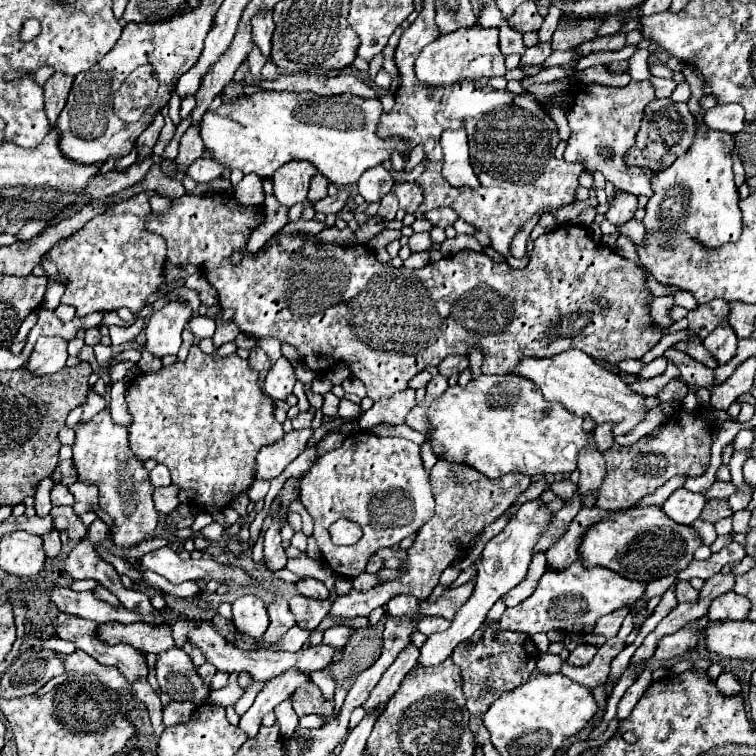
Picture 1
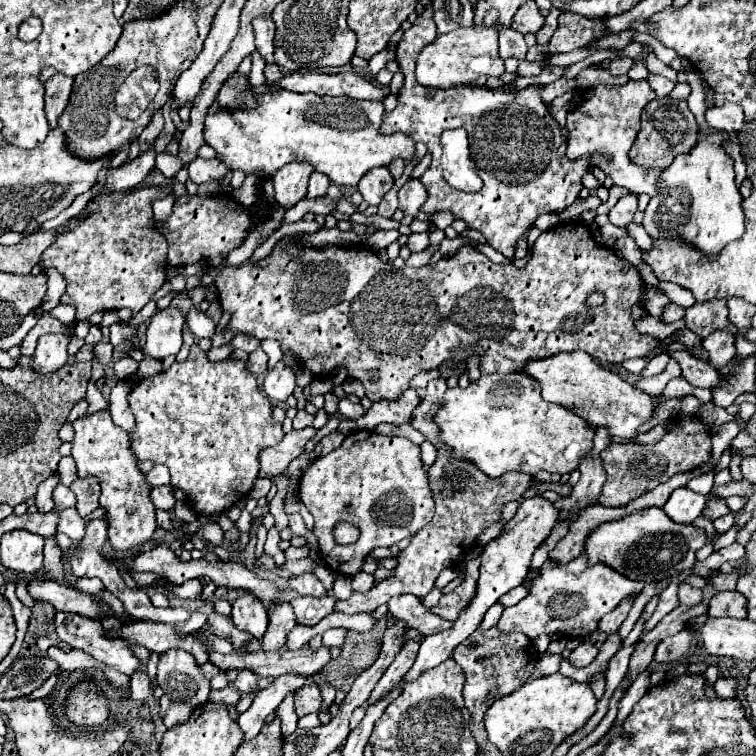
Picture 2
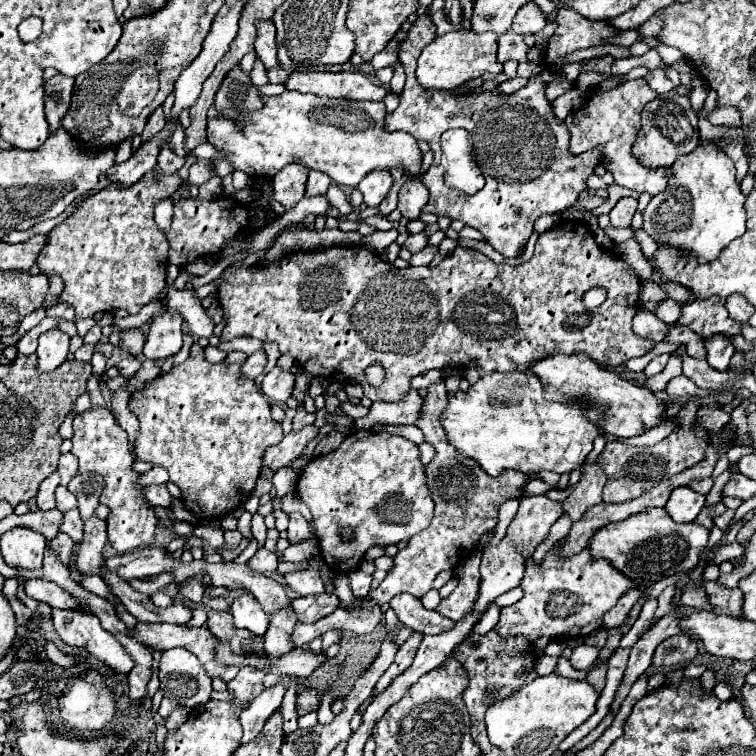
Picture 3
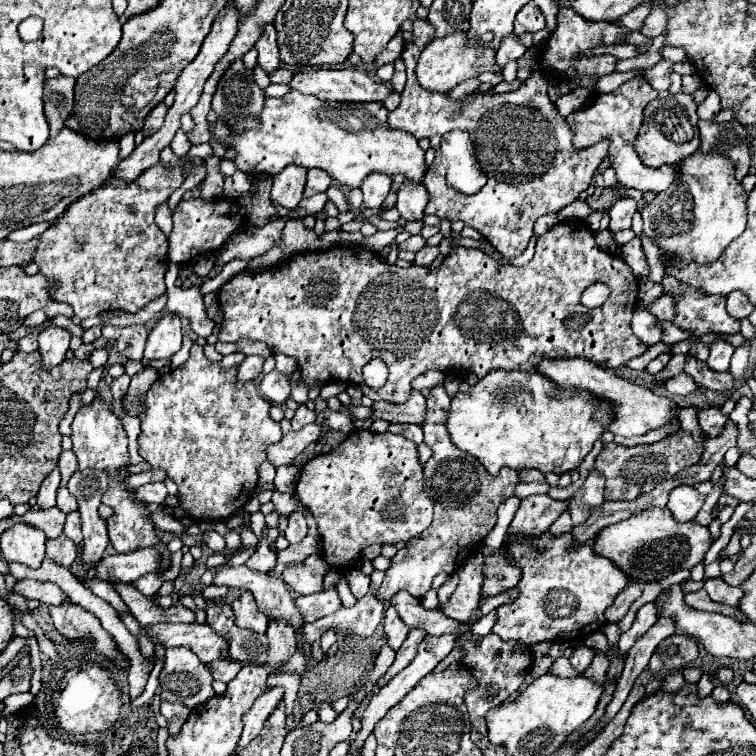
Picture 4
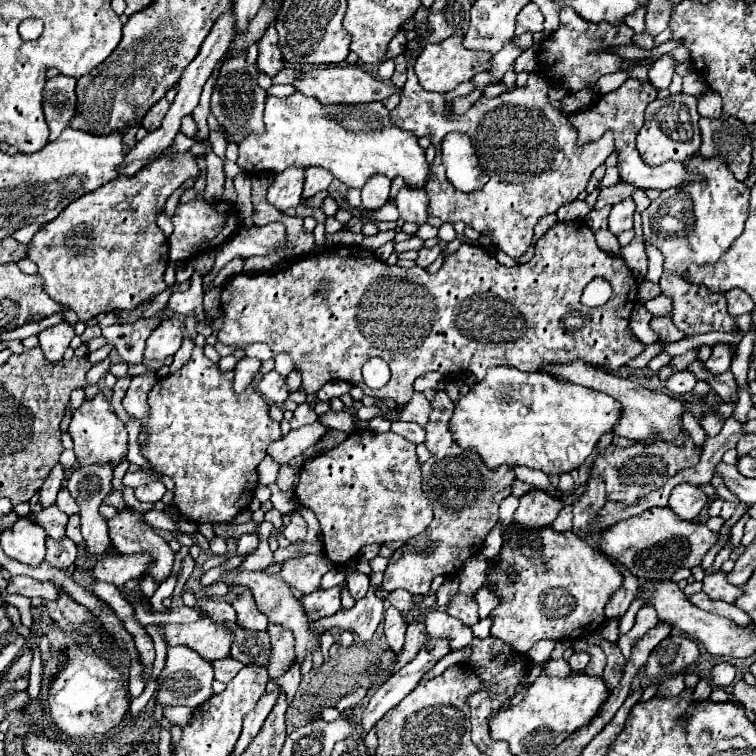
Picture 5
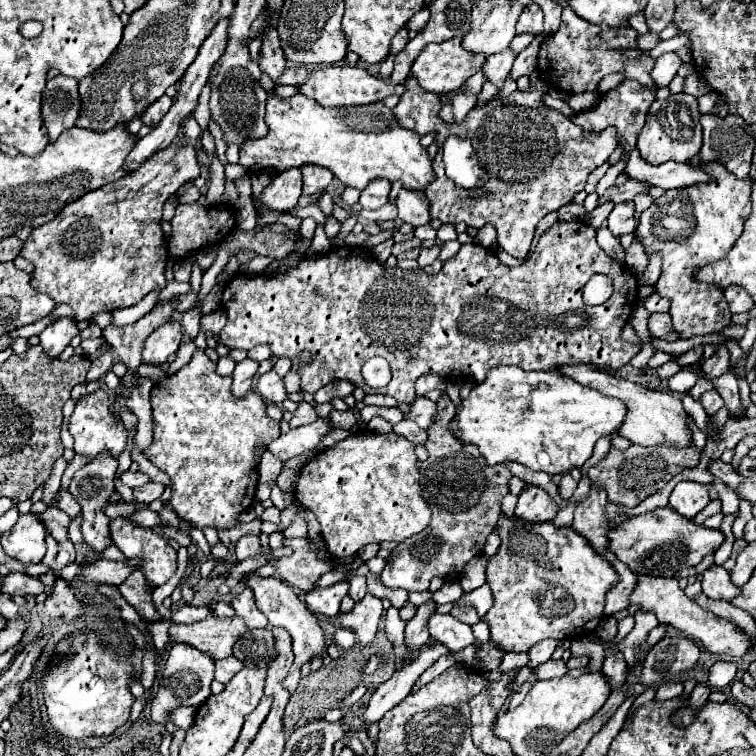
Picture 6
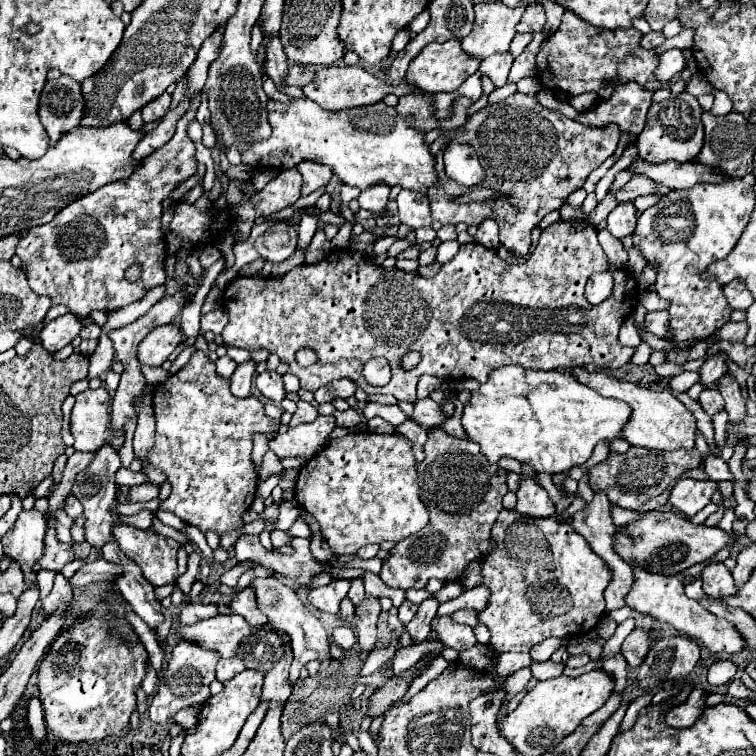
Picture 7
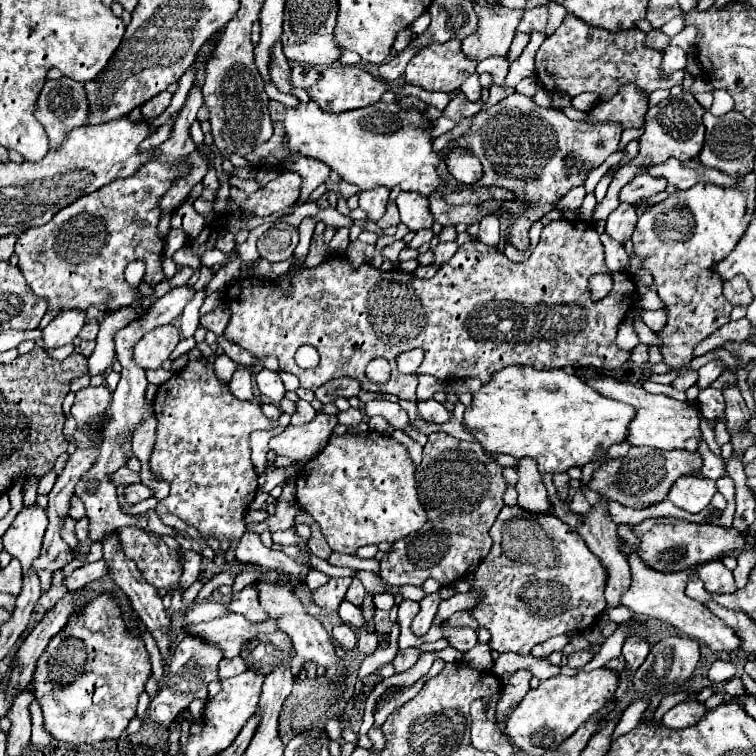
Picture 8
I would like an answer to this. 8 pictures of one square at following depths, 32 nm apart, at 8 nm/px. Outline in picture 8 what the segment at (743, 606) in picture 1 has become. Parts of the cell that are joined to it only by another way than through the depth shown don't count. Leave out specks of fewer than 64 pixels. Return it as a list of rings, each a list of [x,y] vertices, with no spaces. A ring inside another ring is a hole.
[[[720,560],[700,564],[698,578],[704,582],[704,588],[710,594],[732,594],[732,592],[736,592],[732,572]]]

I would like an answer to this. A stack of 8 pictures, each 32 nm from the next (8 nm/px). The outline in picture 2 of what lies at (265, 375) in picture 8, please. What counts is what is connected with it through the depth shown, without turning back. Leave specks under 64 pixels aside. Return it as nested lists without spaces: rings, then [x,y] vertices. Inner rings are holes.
[[[280,360],[280,362],[266,374],[264,384],[262,384],[266,396],[268,396],[270,400],[274,400],[274,402],[284,402],[284,400],[292,394],[294,386],[296,386],[294,370],[292,370],[292,366],[284,364],[284,360]]]

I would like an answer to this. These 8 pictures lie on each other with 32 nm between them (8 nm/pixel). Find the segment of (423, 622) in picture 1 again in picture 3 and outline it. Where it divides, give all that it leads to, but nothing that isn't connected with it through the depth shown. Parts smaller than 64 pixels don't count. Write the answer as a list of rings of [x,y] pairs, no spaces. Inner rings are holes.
[[[408,594],[394,596],[390,600],[390,608],[396,612],[398,620],[404,626],[418,630],[422,634],[440,634],[440,632],[446,632],[448,628],[452,628],[452,624],[454,624],[452,620],[440,616],[438,612],[426,610],[416,596],[408,596]]]

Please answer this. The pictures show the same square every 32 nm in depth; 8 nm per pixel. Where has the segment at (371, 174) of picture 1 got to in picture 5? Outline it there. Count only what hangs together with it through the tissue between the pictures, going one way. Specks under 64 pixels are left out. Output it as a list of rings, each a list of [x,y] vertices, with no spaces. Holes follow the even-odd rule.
[[[372,176],[362,186],[362,208],[366,210],[378,210],[386,204],[390,194],[390,180],[386,176]],[[366,194],[366,200],[364,200]]]

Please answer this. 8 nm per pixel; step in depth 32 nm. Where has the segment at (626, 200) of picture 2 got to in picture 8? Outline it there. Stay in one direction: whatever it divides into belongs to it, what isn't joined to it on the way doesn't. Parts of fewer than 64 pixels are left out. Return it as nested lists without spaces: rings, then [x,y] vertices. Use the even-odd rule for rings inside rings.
[[[620,204],[606,220],[606,232],[618,240],[624,242],[626,238],[632,236],[634,228],[636,228],[636,206],[634,204]]]

